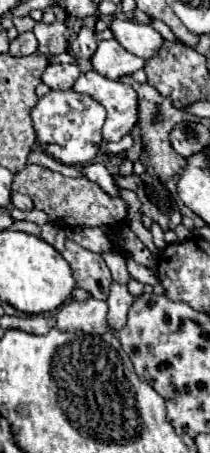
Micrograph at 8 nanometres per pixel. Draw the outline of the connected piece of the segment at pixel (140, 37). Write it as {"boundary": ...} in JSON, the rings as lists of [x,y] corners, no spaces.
{"boundary":[[[114,19],[110,25],[114,39],[128,49],[128,53],[138,55],[142,59],[150,59],[152,55],[158,55],[164,39],[162,35],[150,27],[150,25],[140,25],[132,19]]]}

